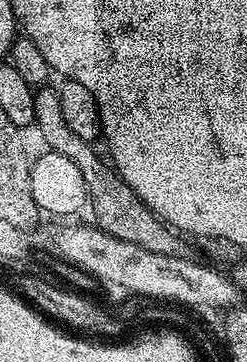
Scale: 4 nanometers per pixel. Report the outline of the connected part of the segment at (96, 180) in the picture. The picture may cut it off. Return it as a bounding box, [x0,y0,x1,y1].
[34,86,188,257]

